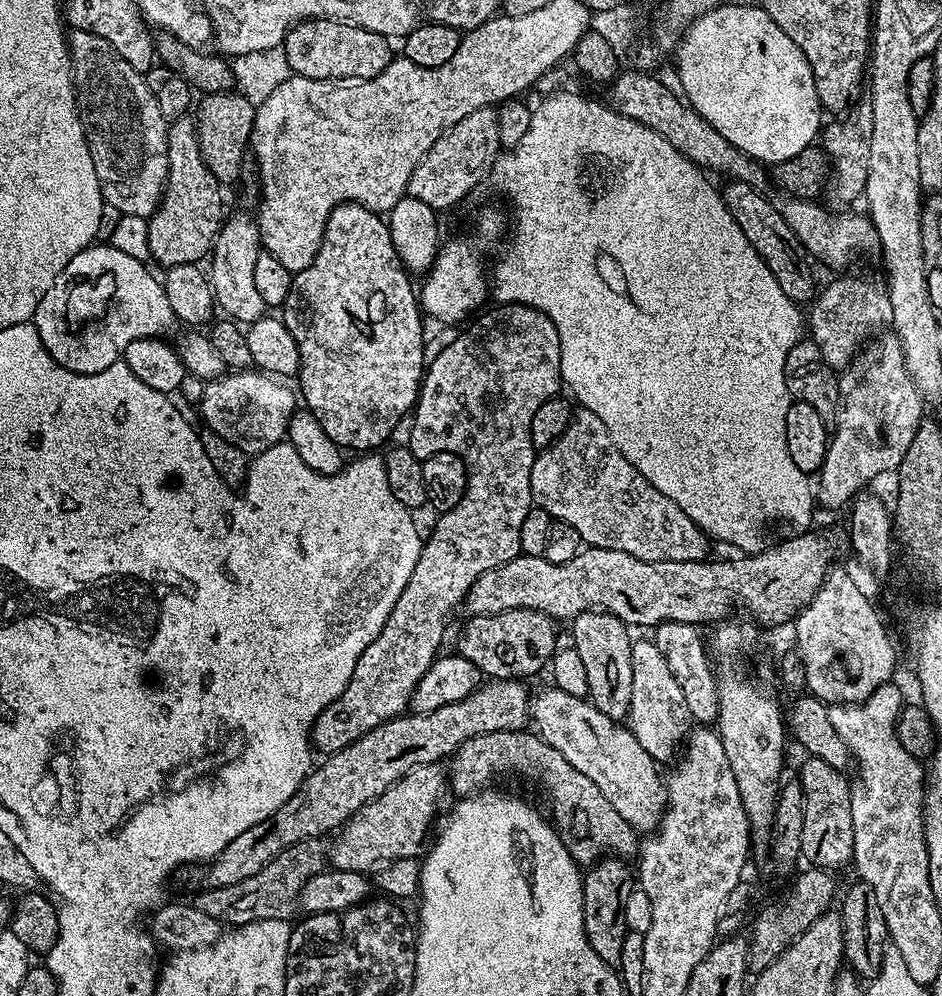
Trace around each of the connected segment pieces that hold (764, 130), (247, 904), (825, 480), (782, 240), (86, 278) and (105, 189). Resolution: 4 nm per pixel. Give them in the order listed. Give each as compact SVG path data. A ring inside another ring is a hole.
M725 2L710 9L687 25L675 54L683 99L750 158L775 166L813 147L812 139L821 135L822 109L810 62L764 8Z
M319 839L303 840L286 850L282 850L258 874L250 874L250 878L242 878L242 882L234 882L234 886L205 887L204 893L194 900L198 910L220 921L224 926L239 926L258 922L259 920L293 919L292 911L298 908L302 886L314 874L325 871L326 848Z
M892 338L871 348L838 376L840 409L836 411L828 453L818 473L820 484L818 480L814 488L819 507L851 505L871 480L878 479L883 472L895 473L926 416L924 398L906 370L899 339Z
M737 180L725 185L725 188L722 188L724 204L738 222L742 234L746 234L750 246L758 250L760 257L770 266L774 278L778 278L778 286L782 286L782 294L786 294L786 298L795 300L797 305L807 305L817 295L818 283L816 284L815 278L812 277L813 261L800 245L800 239L794 234L792 227L784 221L775 203L763 196L765 194L763 191Z
M108 242L93 243L74 254L74 258L66 262L66 270L62 270L62 274L54 278L54 286L46 290L46 298L38 302L38 310L30 317L50 358L54 358L54 362L71 372L98 374L106 370L108 364L117 363L130 342L142 338L163 337L164 331L171 324L177 323L177 318L170 310L170 298L166 298L163 283L148 266L143 260L130 258L130 254L122 254L122 250L113 248Z
M74 28L67 33L66 39L68 42L68 53L72 59L72 82L76 86L76 106L80 110L80 121L84 127L86 142L90 146L90 158L94 158L94 174L98 174L98 186L101 194L104 195L104 202L110 206L118 206L121 216L142 216L147 218L159 208L160 199L164 196L164 187L168 181L169 121L164 119L162 111L158 108L155 95L147 86L142 73L134 70L134 66L130 66L130 62L126 62L126 58L122 58L122 54L118 54L118 50L114 50L114 46L110 46L110 42L106 42L106 38L98 38L98 34L90 34L90 30Z

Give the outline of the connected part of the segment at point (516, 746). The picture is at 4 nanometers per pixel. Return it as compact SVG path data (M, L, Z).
M535 731L491 732L470 738L466 742L462 742L458 751L452 753L450 763L446 768L446 775L451 791L457 797L463 798L478 792L481 786L491 785L488 783L491 782L495 772L508 772L511 768L516 772L528 771L530 775L540 779L542 787L548 788L548 800L552 803L553 810L556 811L555 827L564 837L569 854L581 865L591 865L597 858L607 856L629 858L628 856L635 857L637 855L638 833L636 829L630 826L630 822L626 822L626 818L622 818L622 814L618 814L618 810L614 810L614 806L610 806L606 794L602 794L602 790L598 790L598 786L594 786L594 782L590 782L590 778L586 778L586 774L578 774L578 770L574 770L574 766L570 766L570 762L566 762L566 758L562 758L562 754L558 754L558 750L554 750L554 746L547 744Z

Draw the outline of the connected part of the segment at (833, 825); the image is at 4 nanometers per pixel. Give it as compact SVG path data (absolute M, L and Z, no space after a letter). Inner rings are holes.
M808 756L799 765L798 779L804 788L806 819L802 826L801 857L813 868L837 870L849 867L854 854L854 817L850 815L852 784L841 769L822 762L822 758Z

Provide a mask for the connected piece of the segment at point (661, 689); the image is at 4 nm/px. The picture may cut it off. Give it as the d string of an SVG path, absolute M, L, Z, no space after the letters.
M633 639L632 642L632 689L630 690L630 710L626 717L626 726L638 738L642 750L650 754L657 762L664 762L685 743L689 735L690 717L686 698L682 694L682 686L678 686L678 678L670 674L670 666L656 645L655 639Z

